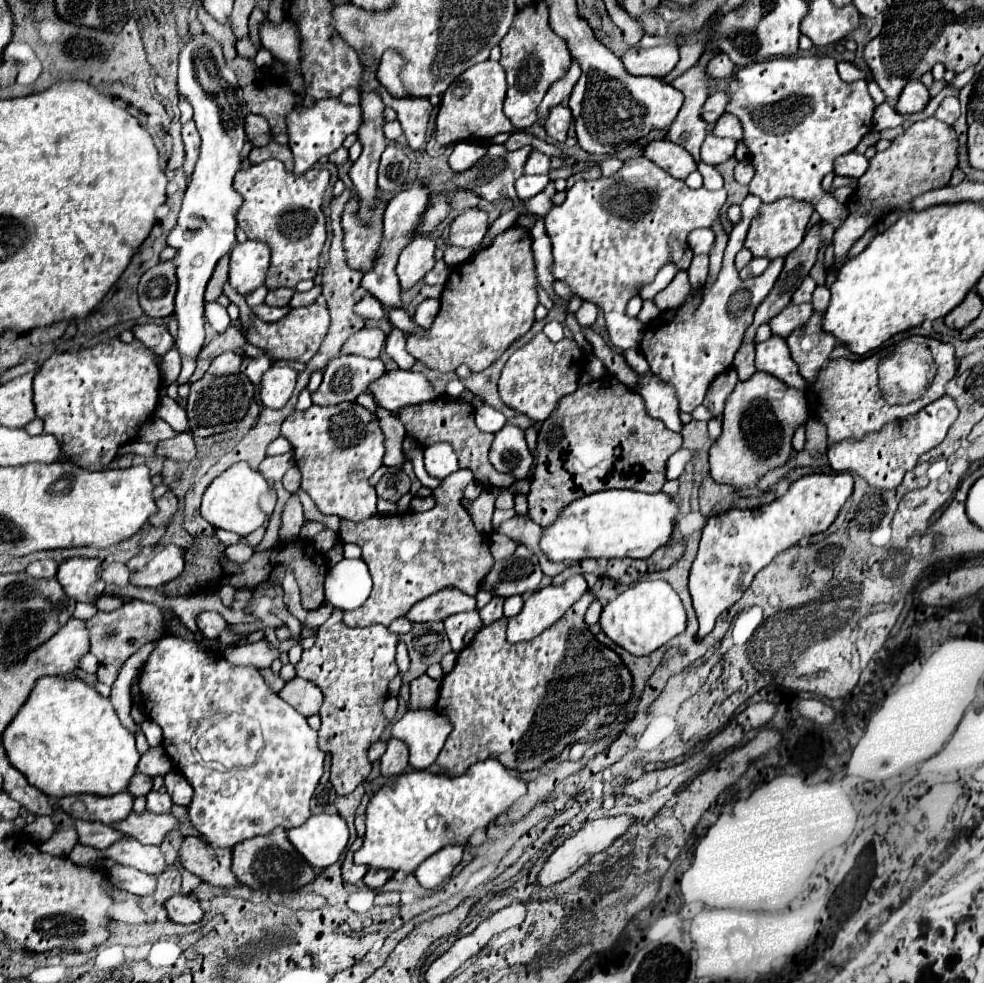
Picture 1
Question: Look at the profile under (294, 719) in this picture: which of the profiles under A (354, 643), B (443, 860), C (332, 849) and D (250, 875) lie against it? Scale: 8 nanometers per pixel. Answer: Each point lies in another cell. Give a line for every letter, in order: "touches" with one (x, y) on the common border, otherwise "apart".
A: touches (317, 744)
B: apart
C: touches (300, 824)
D: touches (261, 835)

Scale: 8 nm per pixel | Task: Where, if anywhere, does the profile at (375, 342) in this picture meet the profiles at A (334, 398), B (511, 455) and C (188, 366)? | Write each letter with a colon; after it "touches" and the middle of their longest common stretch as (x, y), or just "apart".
A: touches (360, 355)
B: apart
C: apart

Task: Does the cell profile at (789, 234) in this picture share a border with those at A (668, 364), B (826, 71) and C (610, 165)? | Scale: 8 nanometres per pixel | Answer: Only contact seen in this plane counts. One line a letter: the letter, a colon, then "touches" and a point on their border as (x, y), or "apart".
A: touches (750, 224)
B: touches (791, 199)
C: apart

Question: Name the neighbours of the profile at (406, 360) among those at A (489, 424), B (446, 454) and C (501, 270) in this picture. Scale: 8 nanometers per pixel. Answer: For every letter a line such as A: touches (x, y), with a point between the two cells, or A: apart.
A: apart
B: apart
C: touches (407, 349)

